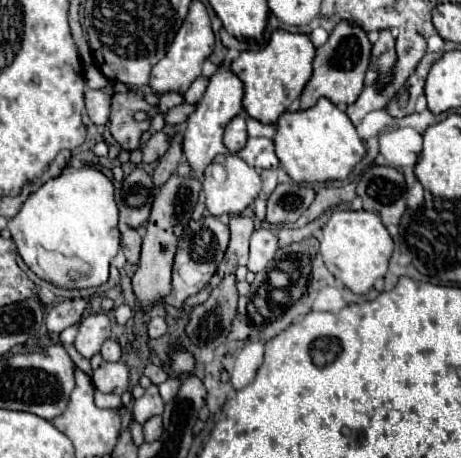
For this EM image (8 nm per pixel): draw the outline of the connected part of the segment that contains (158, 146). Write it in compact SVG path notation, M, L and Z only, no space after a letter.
M157 132L143 146L143 162L147 162L147 164L157 162L167 150L169 150L169 136L165 132Z

